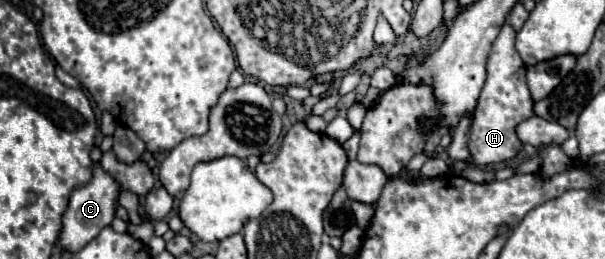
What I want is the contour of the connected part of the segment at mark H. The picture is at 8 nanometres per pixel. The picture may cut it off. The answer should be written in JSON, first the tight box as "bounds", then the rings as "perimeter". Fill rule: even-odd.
{"bounds":[468,22,534,166],"perimeter":[[[506,22],[498,38],[494,40],[488,56],[488,78],[480,92],[480,100],[472,112],[472,124],[468,134],[468,150],[474,166],[490,166],[496,162],[512,160],[522,150],[522,142],[516,136],[516,126],[534,116],[534,100],[526,84],[526,66],[514,48],[514,38],[516,30],[510,22]]]}

